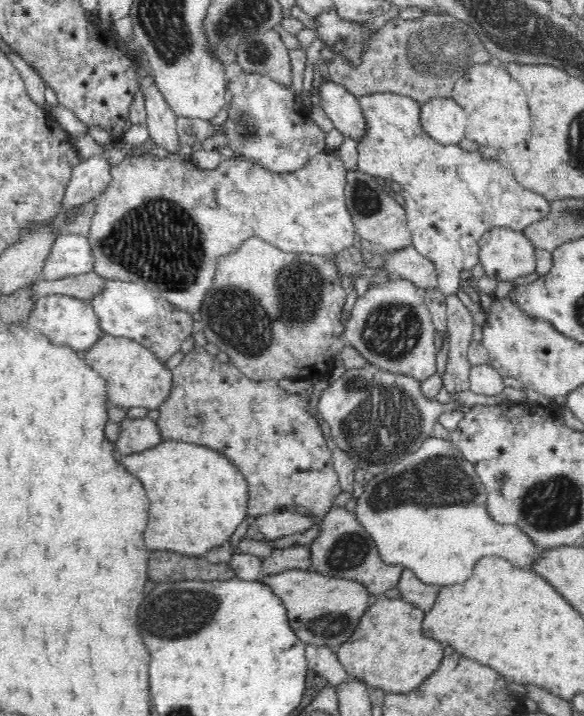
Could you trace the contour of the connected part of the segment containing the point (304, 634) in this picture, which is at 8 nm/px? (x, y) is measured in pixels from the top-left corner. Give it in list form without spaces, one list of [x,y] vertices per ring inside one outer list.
[[[288,570],[264,576],[260,581],[282,601],[287,610],[287,622],[300,641],[314,646],[336,648],[353,633],[363,611],[374,600],[358,582],[322,576],[313,571]]]

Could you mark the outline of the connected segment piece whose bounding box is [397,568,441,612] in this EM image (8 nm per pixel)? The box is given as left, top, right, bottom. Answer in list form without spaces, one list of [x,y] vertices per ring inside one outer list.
[[[408,568],[402,572],[397,588],[404,601],[425,612],[434,606],[435,598],[441,589],[438,585],[422,583]]]

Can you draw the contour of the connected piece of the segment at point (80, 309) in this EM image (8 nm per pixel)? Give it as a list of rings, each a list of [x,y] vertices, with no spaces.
[[[58,294],[37,298],[30,316],[21,324],[23,328],[31,329],[31,332],[38,332],[39,336],[55,345],[69,346],[76,351],[88,350],[103,334],[88,300],[83,301]]]

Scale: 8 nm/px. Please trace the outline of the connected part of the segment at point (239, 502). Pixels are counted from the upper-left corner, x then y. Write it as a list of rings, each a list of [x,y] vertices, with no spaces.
[[[163,440],[158,446],[132,455],[116,458],[119,465],[131,476],[138,479],[146,489],[150,510],[147,512],[148,524],[144,532],[145,547],[153,550],[172,550],[187,557],[202,557],[212,547],[228,542],[236,527],[247,514],[247,483],[243,475],[226,457],[204,446],[190,445],[179,441]]]

